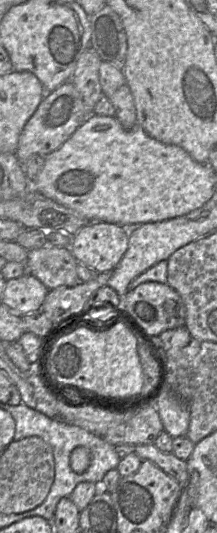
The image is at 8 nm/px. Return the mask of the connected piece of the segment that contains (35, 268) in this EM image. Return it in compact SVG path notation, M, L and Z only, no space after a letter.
M43 247L27 251L27 271L49 290L83 283L77 275L77 260L69 247Z

